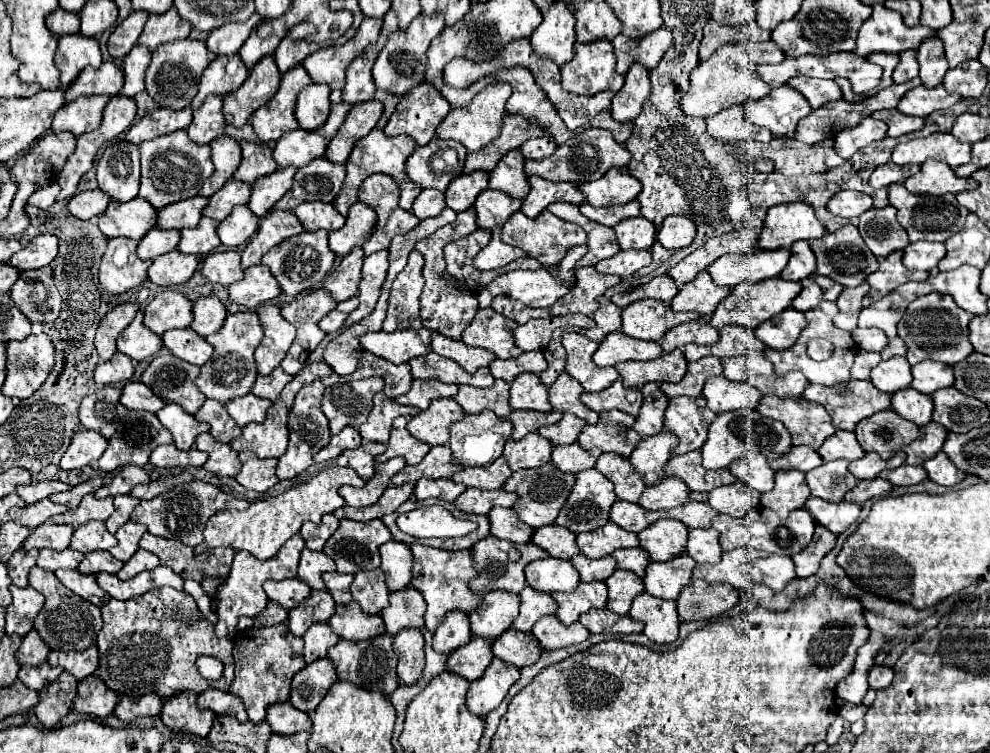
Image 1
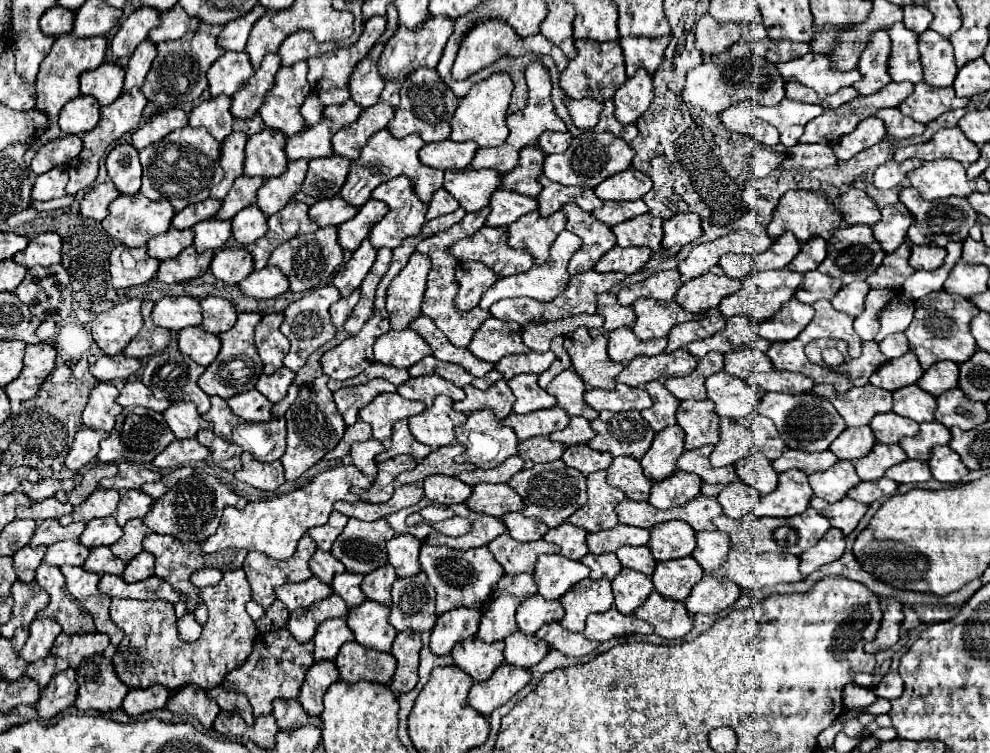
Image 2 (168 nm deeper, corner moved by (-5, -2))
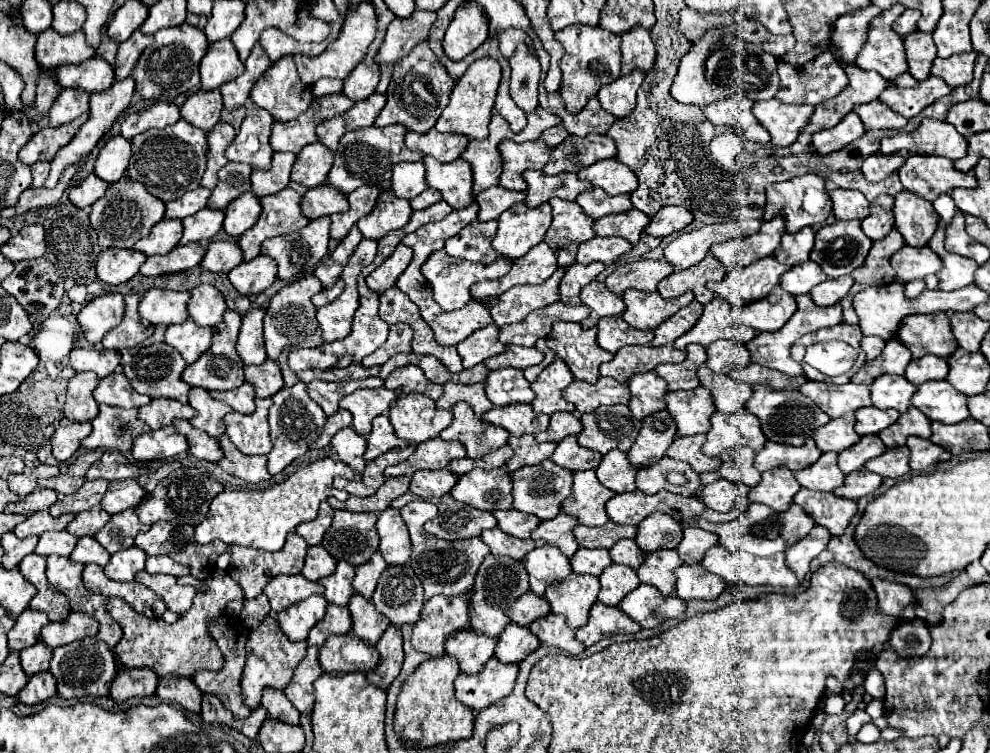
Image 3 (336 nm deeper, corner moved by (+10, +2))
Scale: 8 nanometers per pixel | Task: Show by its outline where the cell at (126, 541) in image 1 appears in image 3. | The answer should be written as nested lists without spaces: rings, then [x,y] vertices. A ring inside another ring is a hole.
[[[130,507],[112,515],[110,521],[96,533],[96,539],[108,553],[116,553],[122,549],[130,549],[134,545],[136,535],[148,529],[150,525],[140,523],[136,511]]]

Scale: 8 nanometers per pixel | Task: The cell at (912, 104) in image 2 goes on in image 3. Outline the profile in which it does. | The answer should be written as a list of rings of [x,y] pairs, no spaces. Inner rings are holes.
[[[906,71],[900,77],[888,81],[886,89],[880,93],[880,101],[884,101],[890,109],[910,119],[918,115],[924,107],[950,93],[952,87],[946,85],[944,79],[930,75],[926,81],[914,81],[914,77]]]

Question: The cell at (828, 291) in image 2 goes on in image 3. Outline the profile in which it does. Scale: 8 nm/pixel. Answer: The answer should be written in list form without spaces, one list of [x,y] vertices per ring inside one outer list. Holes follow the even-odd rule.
[[[806,261],[806,263],[794,265],[792,269],[788,269],[780,277],[780,285],[784,289],[788,289],[788,293],[792,293],[792,295],[806,295],[812,287],[816,287],[818,283],[822,283],[826,279],[828,277],[820,269],[820,265],[816,265],[814,261]]]

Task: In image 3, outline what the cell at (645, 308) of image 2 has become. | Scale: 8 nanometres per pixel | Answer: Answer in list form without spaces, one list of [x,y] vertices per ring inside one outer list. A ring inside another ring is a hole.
[[[628,289],[622,295],[622,299],[626,303],[626,311],[624,311],[622,319],[630,327],[644,331],[644,329],[656,329],[662,321],[666,321],[676,311],[686,307],[694,299],[694,295],[688,291],[674,299],[662,299],[658,291],[646,293],[646,291],[638,291],[638,289]]]

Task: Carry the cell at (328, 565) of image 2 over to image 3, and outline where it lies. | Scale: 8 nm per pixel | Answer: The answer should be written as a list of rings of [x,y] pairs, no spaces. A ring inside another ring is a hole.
[[[322,545],[318,547],[308,547],[308,555],[306,555],[306,565],[302,569],[302,575],[310,581],[318,581],[322,577],[328,577],[336,571],[336,559],[330,557],[328,551],[322,549]]]

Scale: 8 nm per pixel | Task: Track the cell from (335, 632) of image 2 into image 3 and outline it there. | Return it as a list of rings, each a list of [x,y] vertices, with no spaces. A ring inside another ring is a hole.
[[[328,605],[328,611],[324,615],[324,619],[310,631],[308,635],[308,645],[316,645],[320,647],[326,637],[330,635],[344,635],[348,633],[352,627],[352,619],[350,619],[350,611],[348,607],[338,607],[338,605]]]

